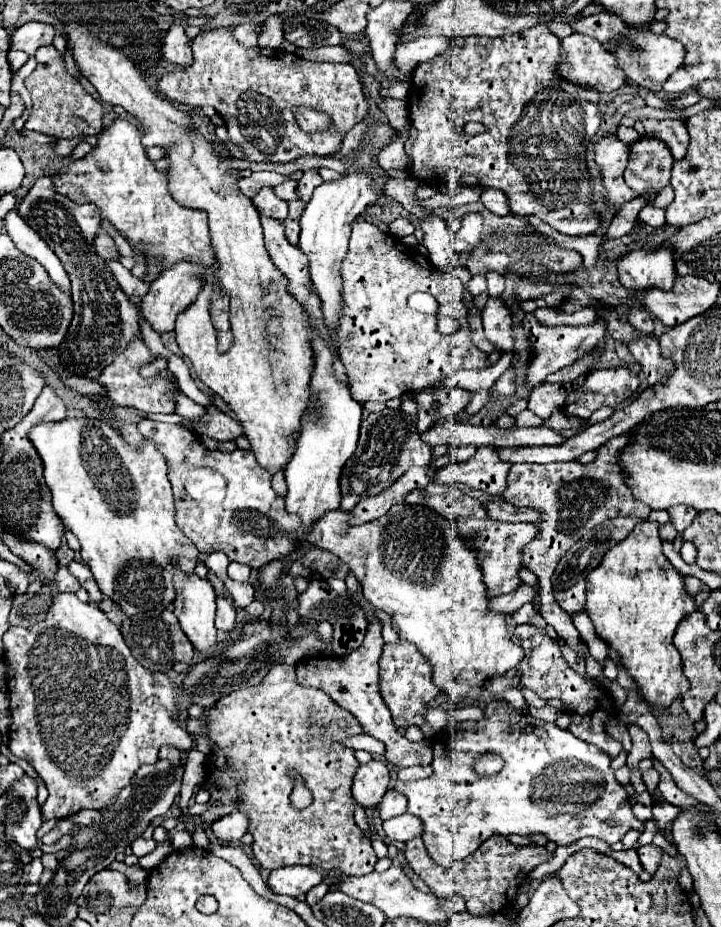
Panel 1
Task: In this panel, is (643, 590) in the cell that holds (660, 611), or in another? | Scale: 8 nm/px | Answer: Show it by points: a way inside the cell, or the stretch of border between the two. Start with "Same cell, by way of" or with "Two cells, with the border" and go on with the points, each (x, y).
Same cell, by way of (651, 599)

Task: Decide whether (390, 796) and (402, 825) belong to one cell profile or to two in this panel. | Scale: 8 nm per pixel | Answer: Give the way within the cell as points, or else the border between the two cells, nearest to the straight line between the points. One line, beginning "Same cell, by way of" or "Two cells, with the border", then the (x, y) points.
Two cells, with the border (384, 821), (396, 818), (401, 814), (406, 814), (408, 811)

